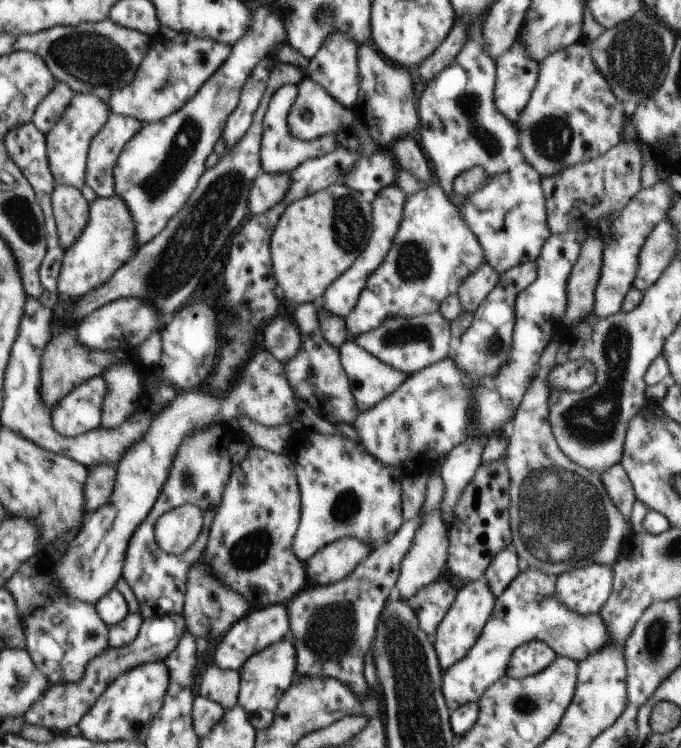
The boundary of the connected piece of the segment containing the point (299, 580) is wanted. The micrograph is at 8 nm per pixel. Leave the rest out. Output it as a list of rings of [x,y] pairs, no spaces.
[[[253,446],[248,451],[244,462],[232,467],[232,476],[224,489],[220,510],[210,526],[208,544],[204,549],[202,562],[216,574],[220,582],[232,588],[255,609],[280,603],[286,604],[296,597],[308,580],[304,563],[292,550],[293,540],[300,526],[300,486],[296,476],[296,466],[285,454],[274,454],[260,446]]]

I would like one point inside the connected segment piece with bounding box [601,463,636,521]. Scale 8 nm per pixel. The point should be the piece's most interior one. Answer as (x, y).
(619, 488)

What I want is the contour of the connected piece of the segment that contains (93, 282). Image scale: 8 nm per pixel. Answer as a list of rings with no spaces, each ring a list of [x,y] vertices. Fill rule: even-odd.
[[[97,197],[90,203],[89,218],[78,240],[67,248],[63,257],[62,272],[59,273],[58,301],[64,302],[68,296],[78,298],[88,294],[90,290],[101,287],[111,280],[111,276],[135,256],[136,232],[134,220],[130,216],[130,207],[120,198]]]

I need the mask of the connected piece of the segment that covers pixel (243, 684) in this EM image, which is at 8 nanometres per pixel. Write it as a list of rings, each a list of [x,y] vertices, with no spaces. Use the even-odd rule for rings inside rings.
[[[289,638],[278,640],[257,652],[240,668],[240,694],[238,703],[248,714],[252,728],[266,730],[274,722],[276,706],[282,694],[290,688],[297,673],[297,652]]]

